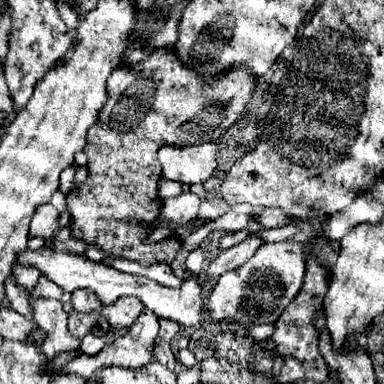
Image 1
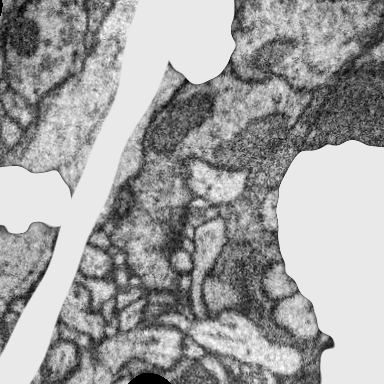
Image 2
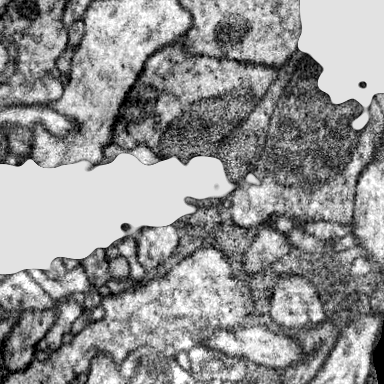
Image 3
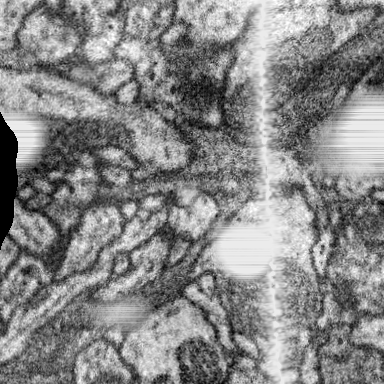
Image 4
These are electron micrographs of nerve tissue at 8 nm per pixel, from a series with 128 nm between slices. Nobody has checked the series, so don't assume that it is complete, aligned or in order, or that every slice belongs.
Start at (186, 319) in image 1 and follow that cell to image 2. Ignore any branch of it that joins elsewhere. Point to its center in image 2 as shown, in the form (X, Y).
(236, 336)

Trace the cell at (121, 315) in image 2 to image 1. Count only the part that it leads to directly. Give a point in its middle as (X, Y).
(84, 301)

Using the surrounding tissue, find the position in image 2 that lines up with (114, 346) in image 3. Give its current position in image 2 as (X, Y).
(156, 342)

